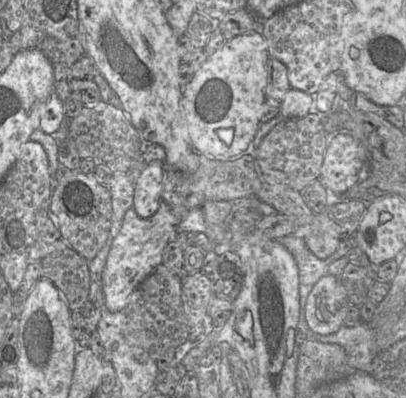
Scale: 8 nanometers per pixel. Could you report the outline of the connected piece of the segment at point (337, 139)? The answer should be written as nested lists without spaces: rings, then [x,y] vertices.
[[[348,132],[329,135],[320,181],[329,192],[343,195],[359,181],[359,173],[368,159],[367,150]]]

